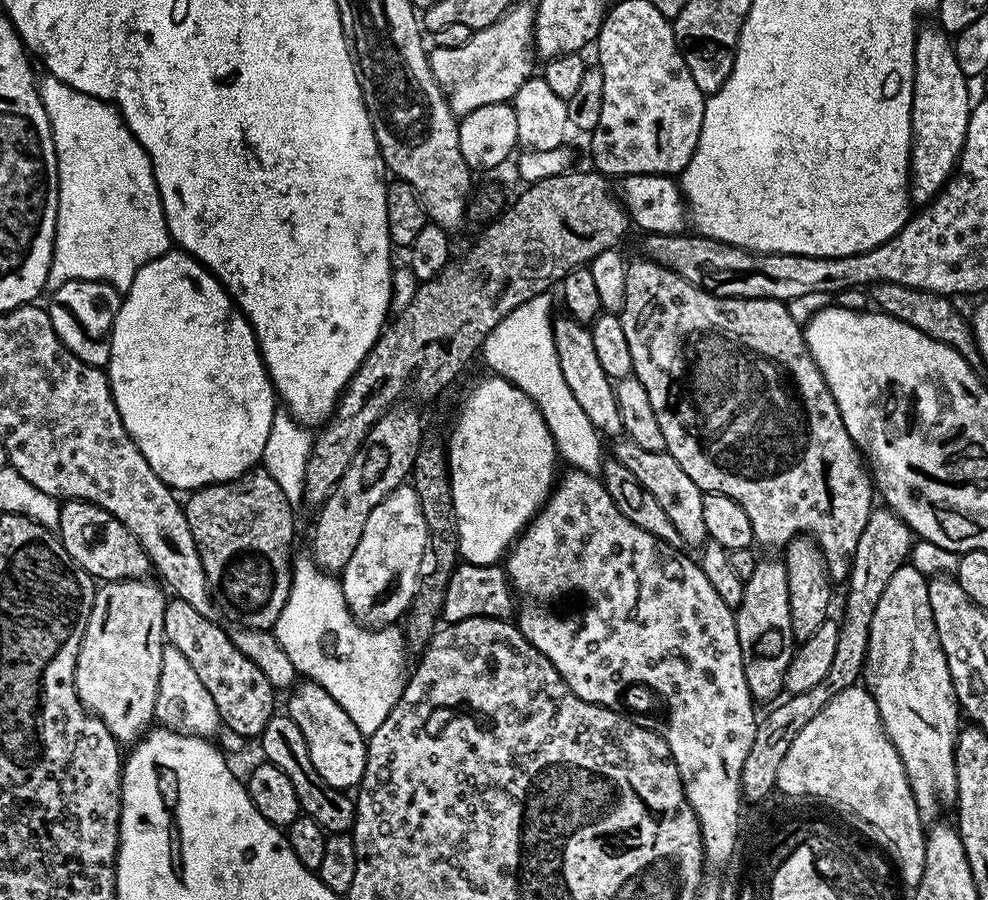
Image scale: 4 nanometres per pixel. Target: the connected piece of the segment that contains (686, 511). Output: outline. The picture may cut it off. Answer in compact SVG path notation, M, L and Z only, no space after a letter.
M627 438L617 439L615 444L615 460L622 462L622 466L626 466L626 470L630 470L630 474L634 474L634 478L638 478L638 482L642 482L642 486L650 490L650 494L654 494L658 506L666 510L666 518L674 522L674 530L678 530L681 541L685 545L687 543L703 545L708 540L706 518L702 514L704 493L698 486L694 486L690 474L686 474L686 470L682 470L682 466L678 466L678 462L674 462L674 458L666 450L663 452L642 450L642 446Z

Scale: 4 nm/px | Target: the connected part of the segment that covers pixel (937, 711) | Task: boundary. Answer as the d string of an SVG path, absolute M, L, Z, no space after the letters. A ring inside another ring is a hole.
M911 563L903 564L894 573L894 578L890 578L882 599L878 601L878 610L874 610L874 622L870 622L868 663L864 666L863 675L866 680L868 676L866 684L876 700L884 732L902 758L920 815L925 821L932 822L937 819L940 800L951 805L956 799L956 739L960 737L962 709L956 701L950 666L946 666L946 654L938 642L938 630L930 610L928 582L929 577L912 567Z

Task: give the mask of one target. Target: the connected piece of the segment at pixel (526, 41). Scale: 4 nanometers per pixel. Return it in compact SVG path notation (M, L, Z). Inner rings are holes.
M516 2L504 15L499 16L493 24L473 31L471 38L462 46L454 46L453 48L433 47L428 52L430 70L434 74L438 86L444 91L444 97L448 99L450 110L457 118L466 116L471 111L478 110L478 106L503 104L515 97L516 91L533 75L534 41L532 31L535 25L535 7L531 3L528 5Z

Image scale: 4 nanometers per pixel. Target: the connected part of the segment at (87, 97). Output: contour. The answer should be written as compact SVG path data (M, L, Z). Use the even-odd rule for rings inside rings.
M45 75L39 81L40 97L42 106L48 115L48 121L52 127L52 137L56 147L56 165L58 166L58 210L56 211L56 241L52 247L52 265L48 271L49 289L62 286L71 280L104 280L107 284L112 284L120 293L128 291L128 287L134 282L134 274L146 266L154 258L158 258L163 252L169 251L173 247L174 241L168 232L168 223L164 217L164 207L160 201L160 191L156 185L156 179L152 173L152 163L146 154L146 150L136 141L134 134L124 124L124 117L109 101L100 100L90 94L82 94L82 90L74 90L66 86L58 78Z

